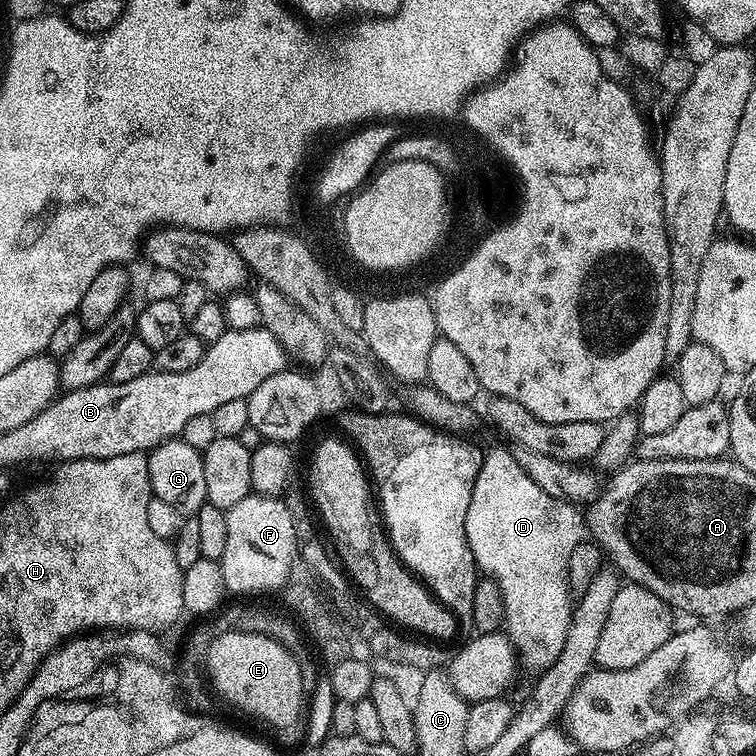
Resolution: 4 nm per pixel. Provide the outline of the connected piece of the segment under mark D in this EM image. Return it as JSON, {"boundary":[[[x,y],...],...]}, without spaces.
{"boundary":[[[500,446],[491,452],[484,453],[484,465],[482,470],[478,470],[478,478],[474,482],[474,494],[470,498],[470,510],[466,510],[466,538],[470,550],[476,559],[477,569],[485,577],[498,586],[498,590],[502,590],[502,602],[504,603],[503,627],[506,629],[506,635],[512,641],[513,649],[518,657],[519,663],[524,664],[528,668],[536,668],[543,670],[551,666],[553,662],[562,653],[563,643],[566,642],[567,631],[570,630],[572,611],[574,607],[574,597],[568,586],[568,563],[570,562],[570,553],[574,551],[574,546],[578,546],[581,540],[586,536],[586,520],[582,515],[581,509],[575,504],[568,504],[565,500],[554,498],[550,494],[546,494],[546,490],[542,490],[542,486],[534,483],[534,478],[530,478],[526,474],[526,470],[522,470],[522,466],[518,466],[518,462],[514,462],[514,458],[510,458],[507,447]]]}

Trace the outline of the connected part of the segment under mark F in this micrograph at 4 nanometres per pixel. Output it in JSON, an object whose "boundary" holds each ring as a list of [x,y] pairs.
{"boundary":[[[250,495],[227,509],[226,554],[218,561],[225,589],[232,592],[267,594],[284,587],[298,560],[295,524],[283,499]]]}

